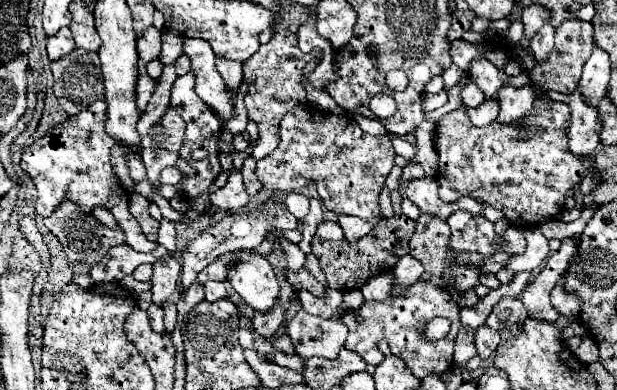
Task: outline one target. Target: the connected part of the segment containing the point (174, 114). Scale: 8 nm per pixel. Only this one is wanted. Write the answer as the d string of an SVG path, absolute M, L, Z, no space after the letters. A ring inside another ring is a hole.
M168 105L168 109L162 115L162 123L164 123L164 129L170 135L170 139L164 143L164 147L172 153L180 151L180 147L184 145L184 133L186 133L184 119L180 117L180 113L172 105Z

